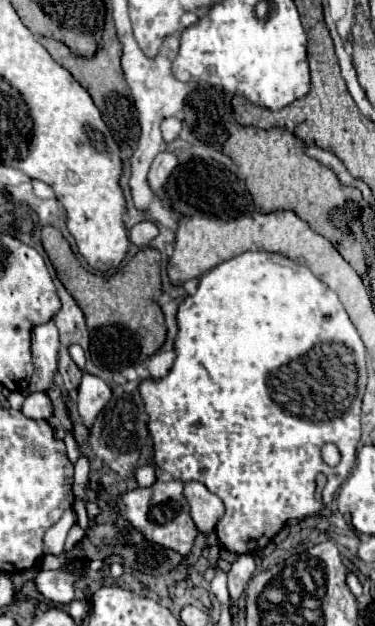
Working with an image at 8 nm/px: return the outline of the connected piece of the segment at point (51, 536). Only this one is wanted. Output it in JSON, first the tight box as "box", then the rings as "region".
{"box":[45,509,77,555],"region":[[[67,509],[63,513],[63,517],[53,527],[47,529],[47,533],[45,533],[45,553],[53,553],[53,555],[61,553],[63,551],[63,545],[65,545],[65,537],[67,537],[69,529],[75,523],[77,523],[75,509]]]}

